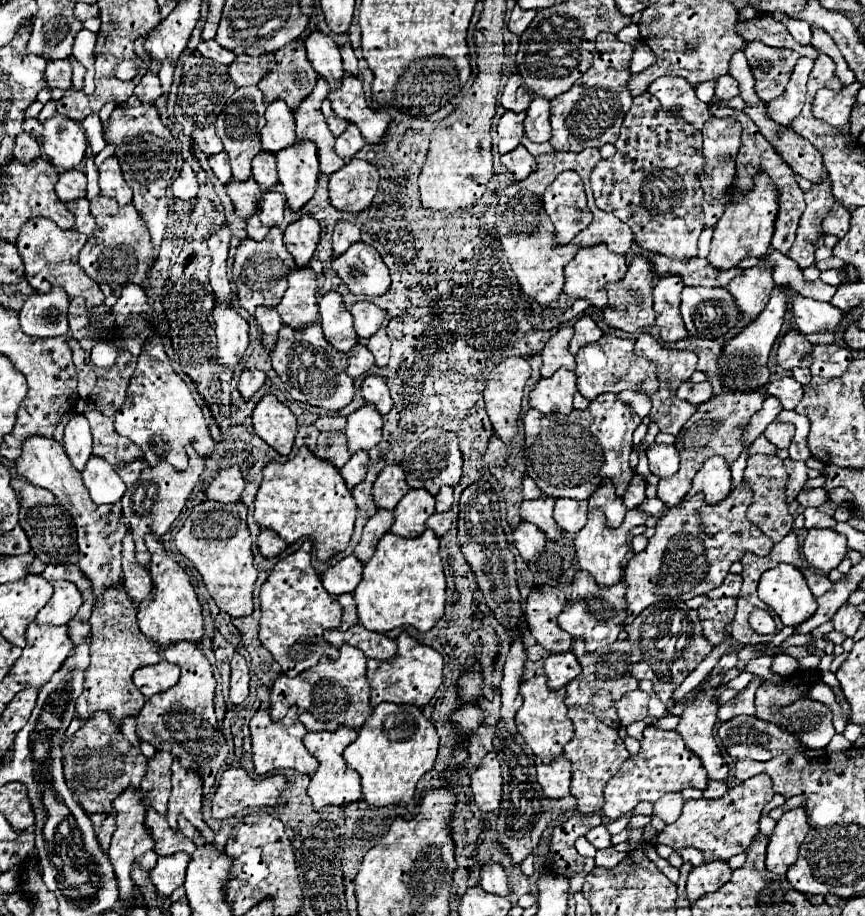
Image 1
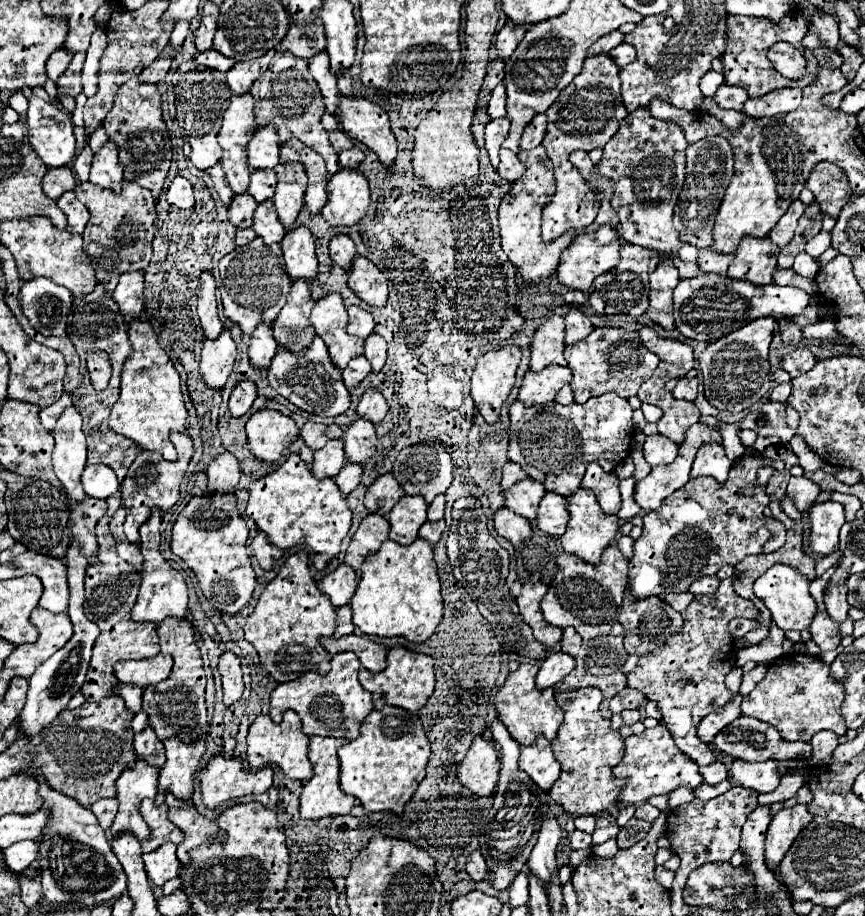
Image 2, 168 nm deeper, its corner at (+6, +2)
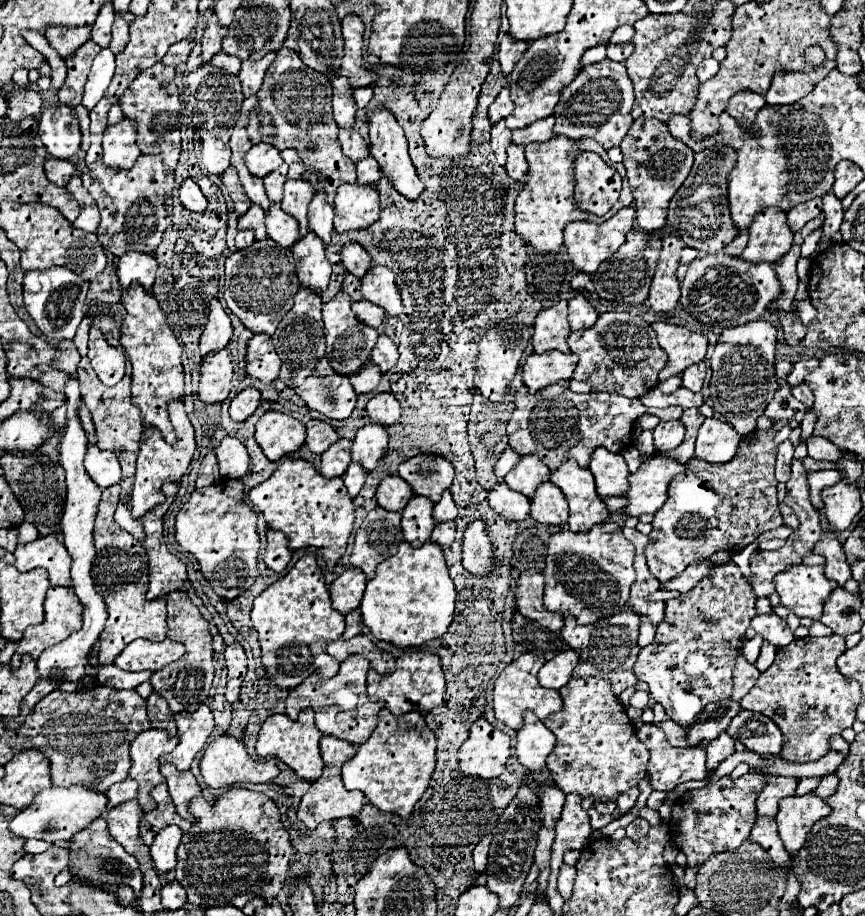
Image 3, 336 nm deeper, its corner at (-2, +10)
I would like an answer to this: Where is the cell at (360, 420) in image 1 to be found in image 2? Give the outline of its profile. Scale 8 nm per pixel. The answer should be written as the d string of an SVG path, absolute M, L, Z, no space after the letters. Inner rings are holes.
M359 418L353 422L347 432L343 434L345 442L345 458L347 462L355 462L365 466L367 460L375 454L377 436L375 436L375 424Z

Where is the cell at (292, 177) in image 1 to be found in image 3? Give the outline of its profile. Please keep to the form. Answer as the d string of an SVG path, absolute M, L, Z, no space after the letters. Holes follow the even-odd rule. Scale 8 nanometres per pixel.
M287 180L283 190L281 208L291 214L299 222L301 236L307 234L307 208L311 204L311 196L315 194L315 188L307 180Z

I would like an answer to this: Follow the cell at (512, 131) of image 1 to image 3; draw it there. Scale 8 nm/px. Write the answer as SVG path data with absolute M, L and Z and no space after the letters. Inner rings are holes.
M499 120L497 124L493 124L491 128L491 148L497 156L497 162L503 166L507 160L507 146L511 144L511 130L505 126L505 120Z

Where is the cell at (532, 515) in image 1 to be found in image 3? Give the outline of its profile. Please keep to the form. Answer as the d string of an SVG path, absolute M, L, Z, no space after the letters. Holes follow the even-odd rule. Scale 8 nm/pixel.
M523 456L521 462L505 476L505 484L515 490L525 494L527 498L533 498L535 490L539 484L549 482L551 470L535 456Z

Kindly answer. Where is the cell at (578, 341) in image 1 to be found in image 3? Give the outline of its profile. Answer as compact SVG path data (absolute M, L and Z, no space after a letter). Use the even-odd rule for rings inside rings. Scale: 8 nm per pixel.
M577 294L573 300L569 300L569 324L573 332L591 328L597 318L597 310L589 304L589 300L583 294Z

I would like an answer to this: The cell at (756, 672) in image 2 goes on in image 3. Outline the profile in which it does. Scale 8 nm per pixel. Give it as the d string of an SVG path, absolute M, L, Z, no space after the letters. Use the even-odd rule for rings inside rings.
M743 635L741 642L739 642L739 656L737 656L737 664L735 664L735 670L733 670L733 682L735 682L735 690L733 690L733 700L741 700L757 682L759 678L759 670L755 668L755 664L747 662L743 658L742 648L746 642L746 636Z

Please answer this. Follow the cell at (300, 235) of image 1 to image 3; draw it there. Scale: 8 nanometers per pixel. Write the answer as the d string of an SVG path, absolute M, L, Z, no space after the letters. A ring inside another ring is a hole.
M307 232L291 248L297 262L297 278L303 286L321 292L327 288L331 278L331 264L325 258L325 248L315 232Z

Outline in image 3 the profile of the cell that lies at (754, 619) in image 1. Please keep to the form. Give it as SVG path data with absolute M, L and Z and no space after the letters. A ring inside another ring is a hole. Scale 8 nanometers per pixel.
M735 562L715 566L713 574L705 576L687 594L681 594L679 598L665 602L665 606L667 606L665 620L657 626L655 640L649 646L641 648L639 658L633 666L633 672L639 680L645 680L649 684L651 698L655 702L659 702L665 708L667 716L673 722L677 722L679 726L691 728L709 702L731 698L731 694L733 694L733 668L735 668L735 660L739 654L737 644L741 642L745 630L749 628L751 618L757 614L755 602L757 602L757 598L751 592L749 582L745 580L745 576L741 574L741 570Z

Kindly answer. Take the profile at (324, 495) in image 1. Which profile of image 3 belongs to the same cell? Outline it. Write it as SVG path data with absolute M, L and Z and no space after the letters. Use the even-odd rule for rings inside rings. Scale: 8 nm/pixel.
M285 458L283 464L271 474L271 478L257 484L249 492L249 500L257 510L263 512L267 524L273 530L281 530L289 538L291 550L315 546L329 570L333 570L337 560L343 556L349 534L353 530L355 510L341 478L329 480L321 476L309 460Z

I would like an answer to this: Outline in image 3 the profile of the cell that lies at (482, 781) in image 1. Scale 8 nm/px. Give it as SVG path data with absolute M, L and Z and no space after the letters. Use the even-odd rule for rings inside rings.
M479 718L471 726L469 738L459 748L459 768L467 776L497 778L505 772L505 762L511 756L511 740L497 730L485 718Z

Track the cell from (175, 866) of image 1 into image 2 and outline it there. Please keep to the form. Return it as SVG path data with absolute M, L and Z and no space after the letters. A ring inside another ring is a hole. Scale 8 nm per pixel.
M167 842L167 844L161 844L157 850L149 852L149 854L143 854L143 862L145 862L145 872L149 876L149 880L155 884L155 886L163 886L169 878L175 878L181 864L177 860L177 854L175 854L175 844Z

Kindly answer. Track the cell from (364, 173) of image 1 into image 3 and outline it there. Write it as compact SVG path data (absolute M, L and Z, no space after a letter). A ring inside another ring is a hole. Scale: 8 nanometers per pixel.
M341 184L335 196L335 230L367 228L379 218L379 192L373 184Z

